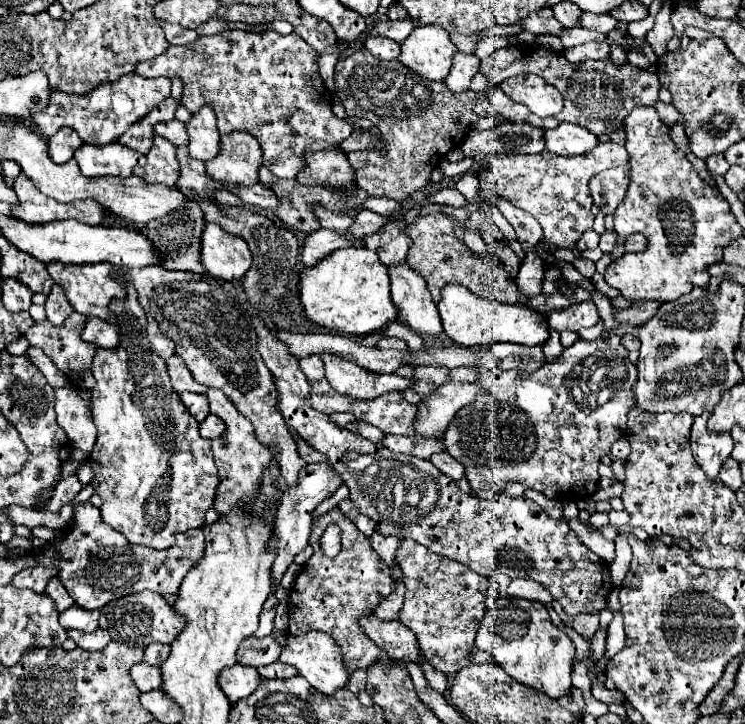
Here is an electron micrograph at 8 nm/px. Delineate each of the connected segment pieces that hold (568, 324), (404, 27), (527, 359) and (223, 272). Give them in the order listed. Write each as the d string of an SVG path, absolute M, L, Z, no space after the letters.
M590 301L570 303L566 309L552 311L552 329L556 331L580 331L584 327L592 327L598 321L596 305Z
M404 19L404 21L382 21L378 25L374 25L366 37L388 37L394 39L396 43L402 43L414 29L414 21L412 19Z
M496 343L488 351L492 353L492 357L496 357L500 369L534 371L546 363L542 345L524 347L524 345L513 345L513 343Z
M206 223L200 237L200 263L208 273L222 279L240 279L252 263L246 239L222 231L216 223Z

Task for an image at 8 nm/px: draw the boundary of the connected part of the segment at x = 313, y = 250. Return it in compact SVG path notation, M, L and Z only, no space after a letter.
M318 229L316 233L308 235L302 249L300 249L300 255L302 255L302 261L304 265L316 265L320 259L324 259L328 253L332 253L334 249L340 249L340 247L350 247L352 243L348 239L344 239L342 235L330 231L330 229Z

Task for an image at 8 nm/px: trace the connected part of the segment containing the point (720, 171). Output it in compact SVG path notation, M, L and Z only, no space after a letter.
M712 155L712 159L706 159L708 169L712 175L724 175L728 171L728 161L724 159L724 155Z

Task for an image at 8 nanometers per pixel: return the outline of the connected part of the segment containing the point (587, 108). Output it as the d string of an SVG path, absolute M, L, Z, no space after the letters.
M530 45L524 47L504 47L494 51L488 59L482 61L480 73L486 73L488 81L492 85L500 85L502 81L520 75L520 73L534 73L544 77L548 83L552 83L562 95L564 95L564 109L556 117L538 117L538 115L528 115L528 117L504 117L508 121L522 121L530 123L534 127L556 127L560 121L568 121L580 127L586 127L588 131L600 135L600 133L612 133L622 127L624 115L632 111L638 105L656 105L658 103L658 91L660 91L660 79L656 73L632 67L630 63L626 65L614 65L610 59L598 59L598 61L588 61L588 63L568 63L562 53L554 53L550 49Z

